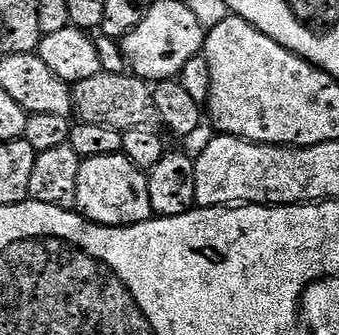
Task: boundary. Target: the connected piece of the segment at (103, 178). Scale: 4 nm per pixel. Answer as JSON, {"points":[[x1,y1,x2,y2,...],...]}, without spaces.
{"points":[[122,153,82,159,81,172,77,172,75,205,88,222,99,226,135,226,139,222,150,222,153,217,146,173,138,170]]}

